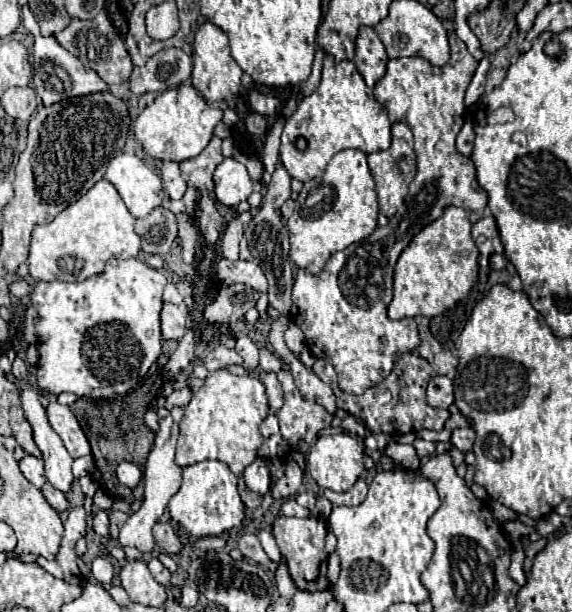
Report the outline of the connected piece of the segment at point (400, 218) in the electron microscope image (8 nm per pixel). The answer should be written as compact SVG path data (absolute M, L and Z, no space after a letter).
M449 30L449 44L451 44L451 58L449 62L439 68L429 64L425 58L395 58L387 62L385 76L375 84L373 94L375 98L387 108L391 122L405 122L413 136L415 136L415 154L417 154L417 176L409 186L409 194L405 198L405 208L399 210L389 222L387 228L375 228L375 232L365 238L363 242L355 242L345 250L331 256L319 276L313 276L307 270L297 270L295 284L293 284L293 306L291 306L291 320L301 326L305 332L307 346L315 358L323 358L339 374L339 388L347 394L363 394L367 388L379 384L389 376L395 366L395 360L403 352L413 352L419 344L419 330L413 318L405 318L402 322L387 318L387 306L391 302L391 280L393 268L403 252L403 248L411 242L411 238L431 224L435 218L443 214L447 206L457 206L467 210L469 220L477 222L483 218L487 208L487 192L477 184L475 166L467 156L461 156L455 148L455 136L458 135L465 122L466 106L463 96L475 74L475 58L469 54L465 42L461 42L455 30Z

